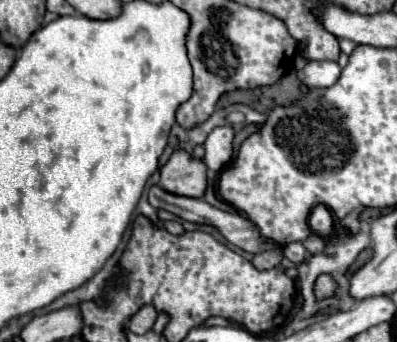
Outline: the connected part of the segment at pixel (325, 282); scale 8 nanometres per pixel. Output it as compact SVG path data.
M320 274L314 282L314 296L318 300L324 300L324 298L334 296L334 292L336 292L336 282L332 280L332 276L330 274Z

